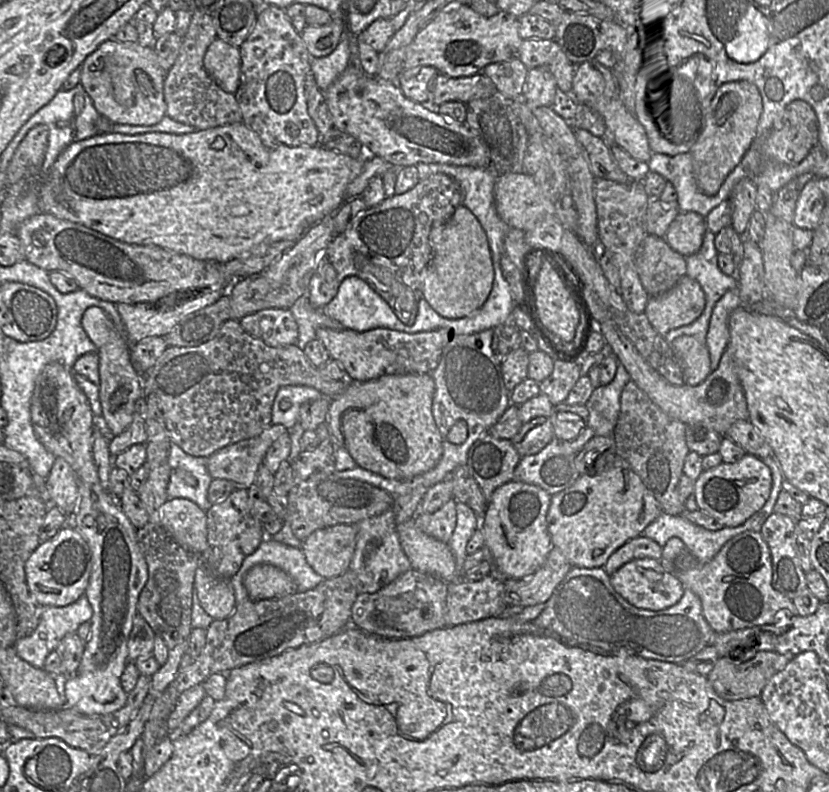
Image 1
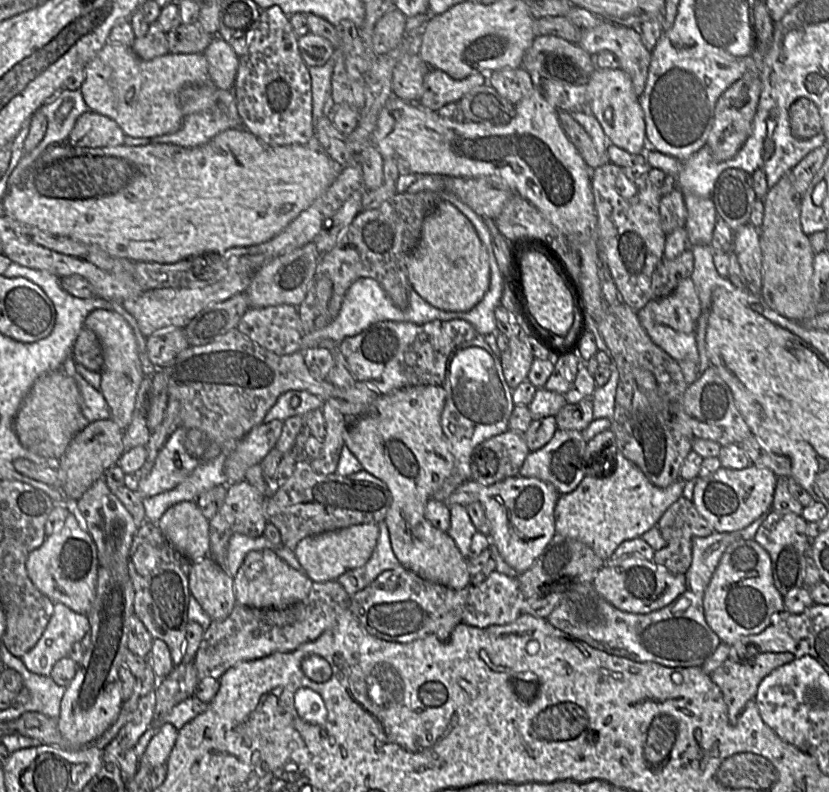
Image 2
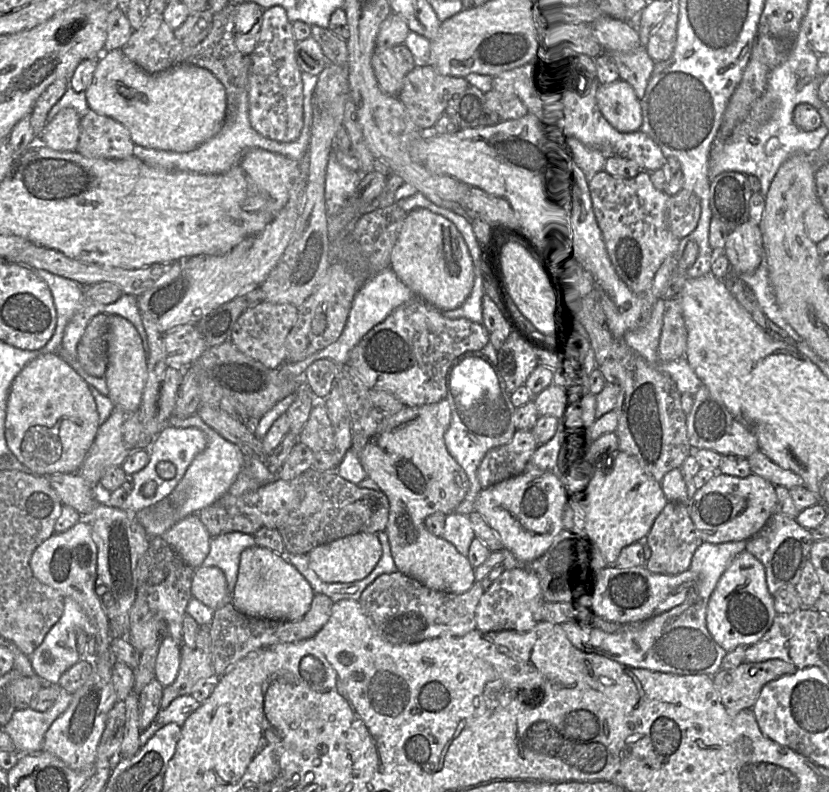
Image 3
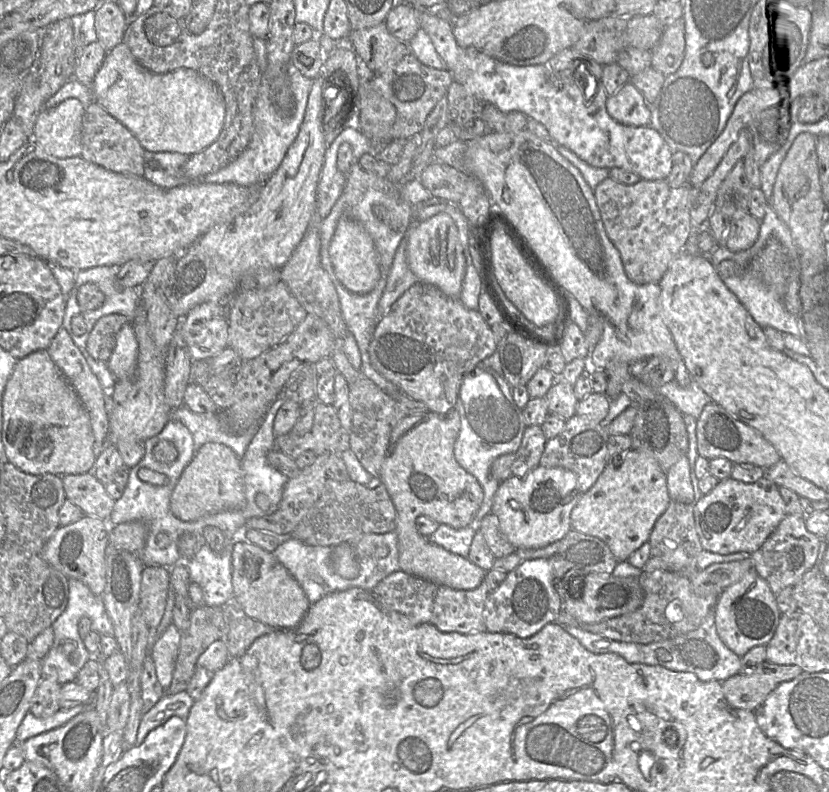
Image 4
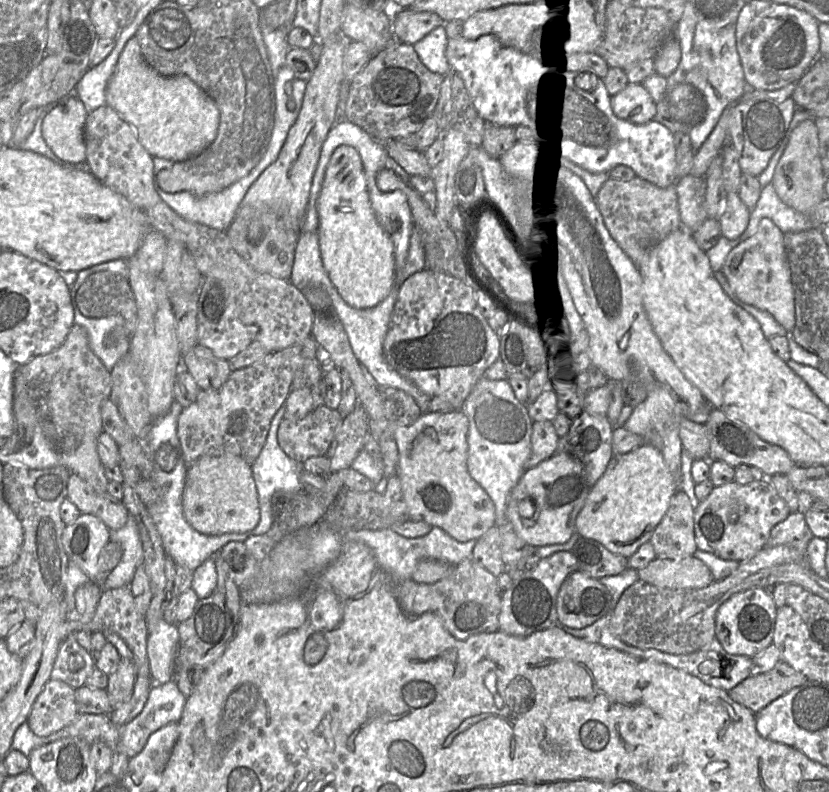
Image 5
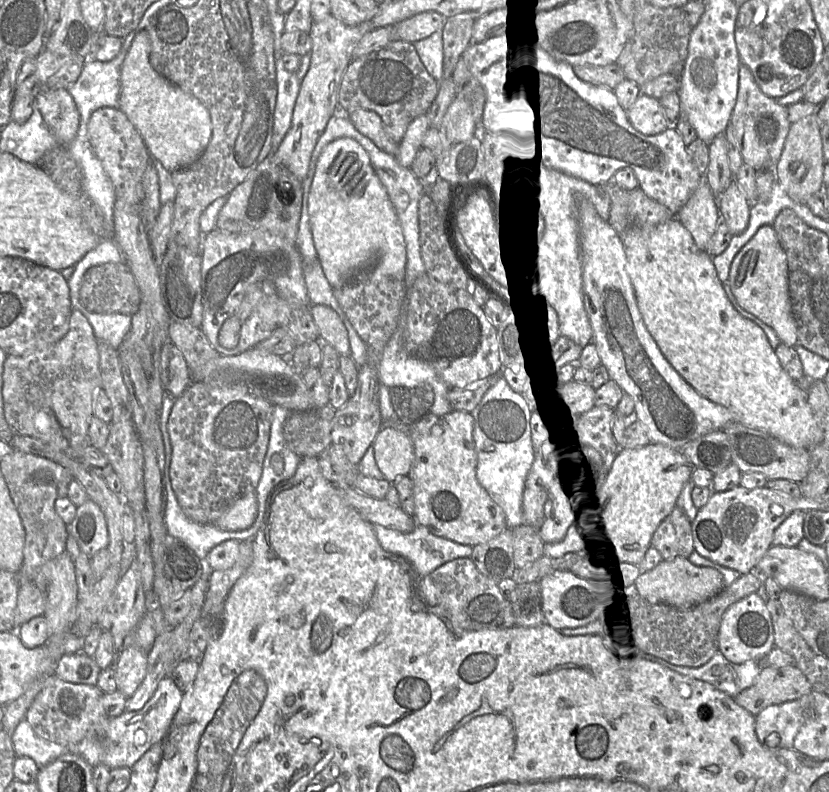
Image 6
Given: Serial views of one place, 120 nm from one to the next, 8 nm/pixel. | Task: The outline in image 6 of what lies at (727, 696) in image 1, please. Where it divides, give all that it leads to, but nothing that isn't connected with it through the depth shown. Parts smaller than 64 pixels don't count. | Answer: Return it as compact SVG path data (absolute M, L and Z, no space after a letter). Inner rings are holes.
M765 666L754 684L734 700L756 716L767 706L796 700L811 691L812 685L796 666Z

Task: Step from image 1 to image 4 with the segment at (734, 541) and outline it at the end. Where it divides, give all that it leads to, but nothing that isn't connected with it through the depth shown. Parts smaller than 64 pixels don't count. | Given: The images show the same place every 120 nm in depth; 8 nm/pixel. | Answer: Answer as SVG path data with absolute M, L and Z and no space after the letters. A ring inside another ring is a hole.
M751 569L738 582L720 593L714 610L714 619L721 641L736 655L742 657L755 646L767 645L775 633L781 614L775 594L768 583L755 569Z

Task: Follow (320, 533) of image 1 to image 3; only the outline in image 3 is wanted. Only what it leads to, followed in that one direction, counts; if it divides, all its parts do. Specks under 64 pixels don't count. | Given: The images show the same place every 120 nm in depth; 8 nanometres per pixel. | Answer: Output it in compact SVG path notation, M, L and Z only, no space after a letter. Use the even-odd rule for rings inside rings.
M359 532L317 546L308 553L309 566L317 576L329 583L349 583L365 578L382 556L382 546L376 533Z

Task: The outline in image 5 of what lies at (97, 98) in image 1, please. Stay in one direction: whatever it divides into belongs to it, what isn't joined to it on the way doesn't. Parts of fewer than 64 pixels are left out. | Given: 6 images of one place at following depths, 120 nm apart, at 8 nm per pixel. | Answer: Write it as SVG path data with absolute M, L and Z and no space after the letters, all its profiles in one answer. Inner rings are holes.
M135 35L120 53L105 95L106 104L134 129L138 141L152 157L174 162L187 160L202 152L217 136L220 115L213 99L188 76L163 76L149 67Z

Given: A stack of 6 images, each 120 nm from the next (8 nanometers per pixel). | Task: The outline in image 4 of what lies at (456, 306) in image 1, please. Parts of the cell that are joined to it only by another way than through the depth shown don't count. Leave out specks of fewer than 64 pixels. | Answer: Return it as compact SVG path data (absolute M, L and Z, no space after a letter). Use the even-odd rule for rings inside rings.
M438 213L426 220L411 223L406 238L406 262L421 282L435 285L448 296L459 297L465 276L466 259L458 229L447 213Z

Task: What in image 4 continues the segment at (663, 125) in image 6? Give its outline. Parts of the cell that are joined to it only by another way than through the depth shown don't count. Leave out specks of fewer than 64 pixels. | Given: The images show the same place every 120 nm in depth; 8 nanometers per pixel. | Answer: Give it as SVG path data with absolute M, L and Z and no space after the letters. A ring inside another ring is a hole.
M631 82L608 96L606 110L612 119L628 126L649 125L651 118L650 105Z

